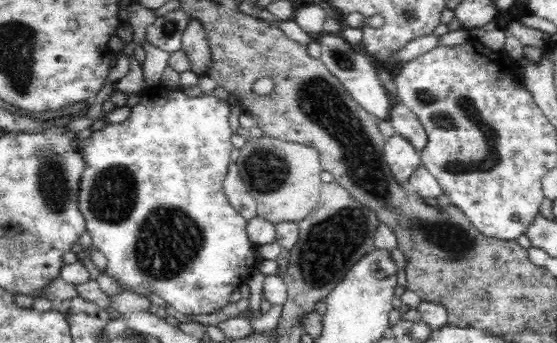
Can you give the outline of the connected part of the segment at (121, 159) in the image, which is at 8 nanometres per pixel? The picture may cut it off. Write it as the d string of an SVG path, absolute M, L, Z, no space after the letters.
M161 85L157 88L145 88L139 93L140 101L130 107L128 119L122 123L108 124L102 129L94 131L81 145L83 150L84 171L80 173L78 205L84 218L85 229L90 234L93 249L98 250L107 259L107 264L102 273L114 279L121 288L121 292L129 291L140 297L147 297L154 293L168 302L170 307L184 315L204 315L219 311L230 303L230 295L234 289L246 283L250 274L257 267L256 245L250 241L246 232L247 221L232 207L229 202L223 181L230 165L230 153L234 146L230 141L232 128L228 123L230 113L229 103L219 101L214 95L201 97L188 97L184 92L178 92Z

